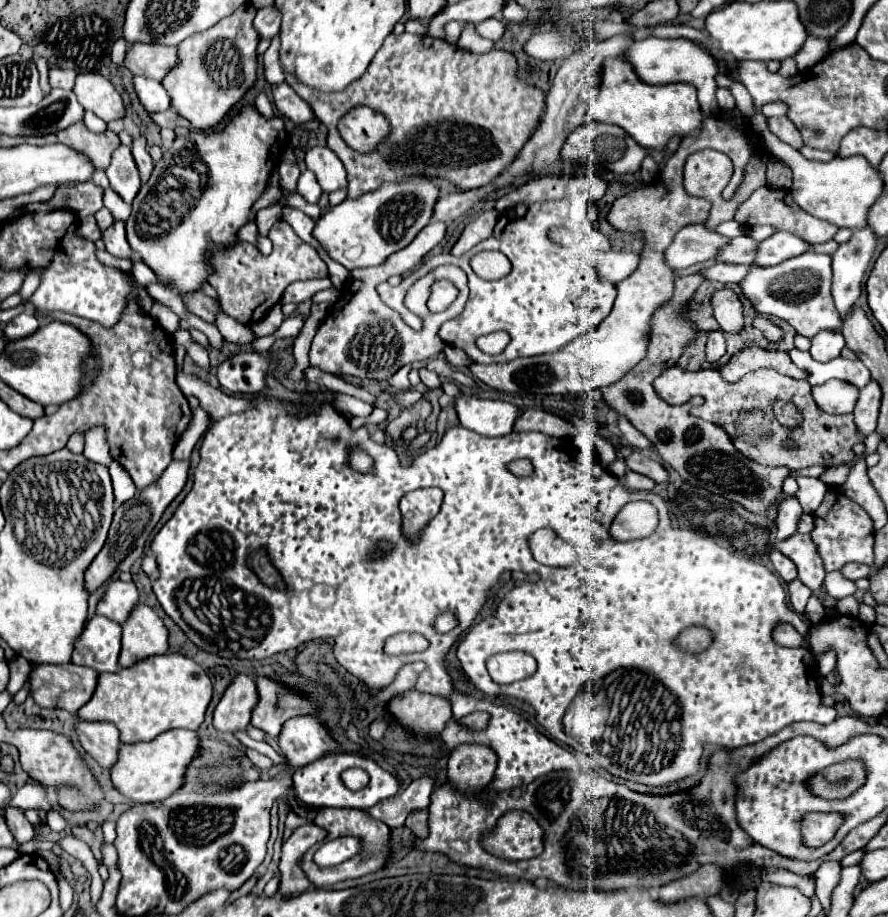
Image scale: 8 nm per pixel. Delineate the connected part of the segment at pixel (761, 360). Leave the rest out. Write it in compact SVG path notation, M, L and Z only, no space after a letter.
M749 348L743 350L739 354L735 354L727 366L721 368L725 380L729 382L737 382L739 378L743 378L745 374L759 370L759 368L773 368L779 374L797 378L797 380L807 380L807 372L797 368L787 352L779 352L779 350L761 350L761 348Z

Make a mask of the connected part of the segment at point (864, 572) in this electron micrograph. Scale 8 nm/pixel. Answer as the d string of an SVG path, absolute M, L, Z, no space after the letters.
M851 562L847 564L845 568L841 568L843 576L847 576L849 580L859 580L859 578L869 578L871 574L871 568L867 564L857 564L857 562Z

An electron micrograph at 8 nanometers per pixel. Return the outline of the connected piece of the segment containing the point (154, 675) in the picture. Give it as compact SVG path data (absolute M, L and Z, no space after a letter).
M161 654L117 674L101 674L93 698L77 714L87 722L115 724L121 740L133 744L153 740L173 728L197 730L205 720L211 696L211 680L199 664L181 654Z

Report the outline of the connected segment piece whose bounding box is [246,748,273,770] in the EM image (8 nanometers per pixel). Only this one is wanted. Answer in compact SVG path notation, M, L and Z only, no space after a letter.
M248 748L246 756L252 762L254 768L259 770L268 770L273 766L273 762L267 756L260 754L259 752Z

